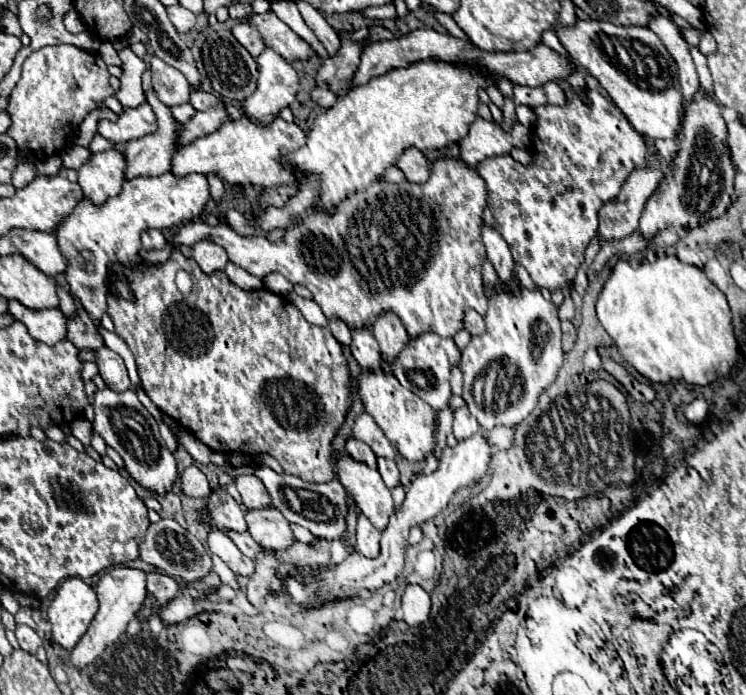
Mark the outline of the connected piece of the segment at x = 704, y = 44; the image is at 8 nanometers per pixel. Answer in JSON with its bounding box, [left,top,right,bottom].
[698,32,716,56]

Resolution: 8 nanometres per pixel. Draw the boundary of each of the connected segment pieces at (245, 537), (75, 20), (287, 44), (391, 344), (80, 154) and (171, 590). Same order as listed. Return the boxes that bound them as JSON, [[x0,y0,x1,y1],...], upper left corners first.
[[224,530,260,558],[64,10,86,34],[244,12,314,60],[374,312,408,362],[60,144,90,170],[148,570,182,604]]

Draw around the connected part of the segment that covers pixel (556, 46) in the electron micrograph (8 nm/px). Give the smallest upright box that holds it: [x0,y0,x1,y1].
[542,30,566,54]

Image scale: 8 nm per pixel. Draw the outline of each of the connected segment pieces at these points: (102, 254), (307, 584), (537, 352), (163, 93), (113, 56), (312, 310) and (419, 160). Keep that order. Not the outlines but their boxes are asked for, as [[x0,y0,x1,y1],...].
[[56,172,210,390],[270,434,490,606],[460,284,564,430],[150,56,192,106],[100,42,120,66],[288,292,328,328],[396,148,430,184]]

